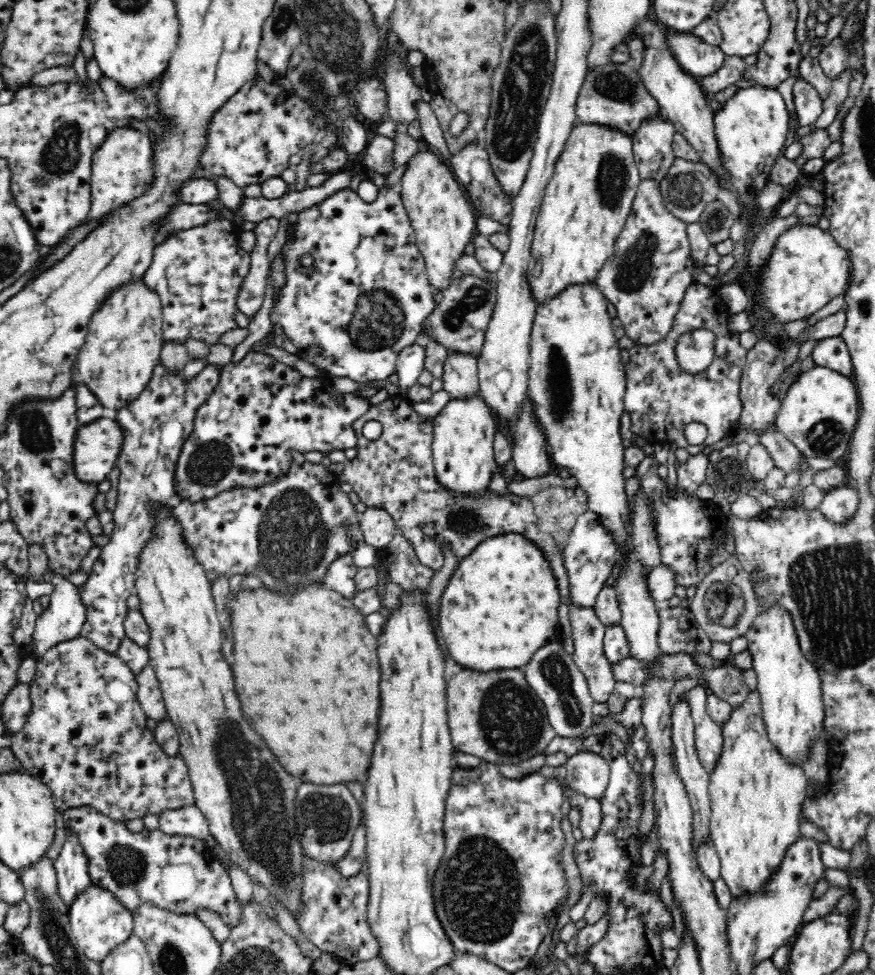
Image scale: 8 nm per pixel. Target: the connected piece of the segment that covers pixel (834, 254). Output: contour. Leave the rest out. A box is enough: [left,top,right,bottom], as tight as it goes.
[761,226,850,323]

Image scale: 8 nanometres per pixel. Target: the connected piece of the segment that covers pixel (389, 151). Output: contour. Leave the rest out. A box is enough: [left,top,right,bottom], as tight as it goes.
[364,135,397,176]

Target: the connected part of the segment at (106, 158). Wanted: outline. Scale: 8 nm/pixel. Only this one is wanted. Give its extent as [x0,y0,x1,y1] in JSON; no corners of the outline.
[83,126,152,224]

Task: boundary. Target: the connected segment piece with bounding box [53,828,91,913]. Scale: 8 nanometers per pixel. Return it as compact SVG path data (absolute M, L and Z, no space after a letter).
M67 828L65 829L66 842L57 859L53 861L53 867L57 874L57 893L69 913L70 906L79 894L91 886L91 880L79 842L71 832L67 832Z

